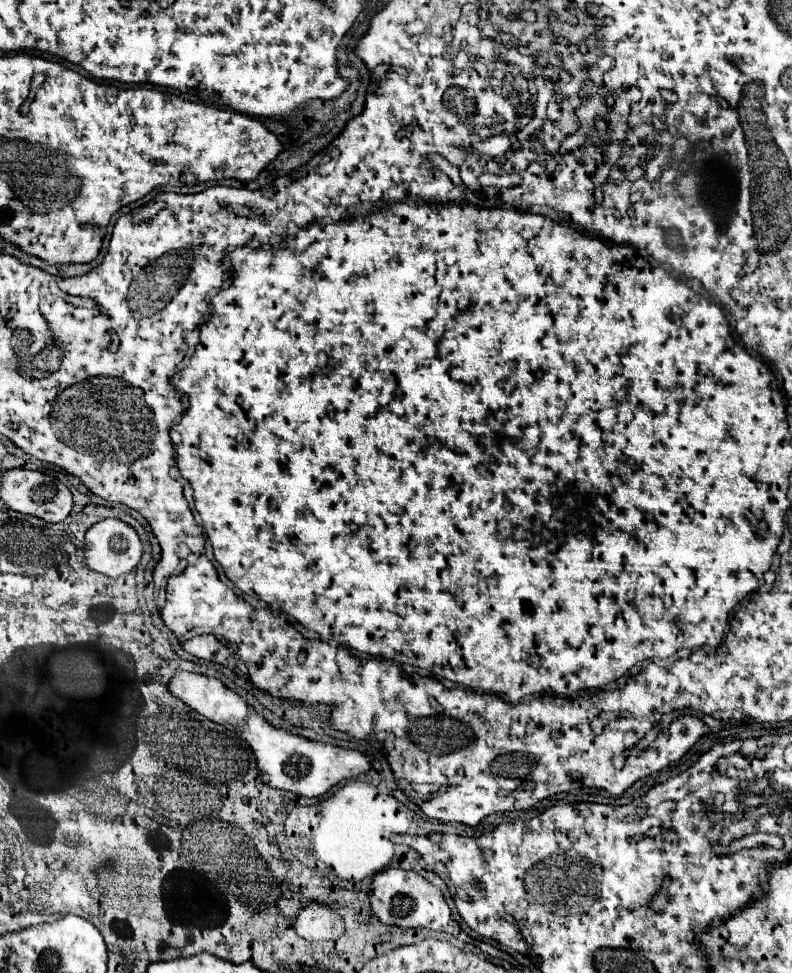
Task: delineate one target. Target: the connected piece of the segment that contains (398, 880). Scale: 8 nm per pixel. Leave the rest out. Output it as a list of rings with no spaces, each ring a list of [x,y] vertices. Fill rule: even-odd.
[[[394,867],[380,871],[372,881],[370,905],[382,923],[398,925],[404,929],[428,927],[428,929],[436,929],[436,931],[446,931],[464,943],[474,943],[474,939],[468,933],[462,933],[458,921],[452,917],[442,891],[438,887],[434,887],[430,881],[426,881],[416,871],[404,871],[404,869],[394,869]]]

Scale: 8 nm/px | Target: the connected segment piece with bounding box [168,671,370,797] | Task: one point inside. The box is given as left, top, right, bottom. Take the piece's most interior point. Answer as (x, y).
(289, 762)

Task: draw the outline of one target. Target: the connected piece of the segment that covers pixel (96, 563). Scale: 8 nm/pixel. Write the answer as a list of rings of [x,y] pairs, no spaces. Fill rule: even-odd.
[[[104,519],[92,525],[86,533],[86,545],[84,545],[88,567],[106,575],[106,577],[120,577],[124,573],[130,573],[136,569],[136,565],[142,559],[142,541],[138,533],[120,519]]]

